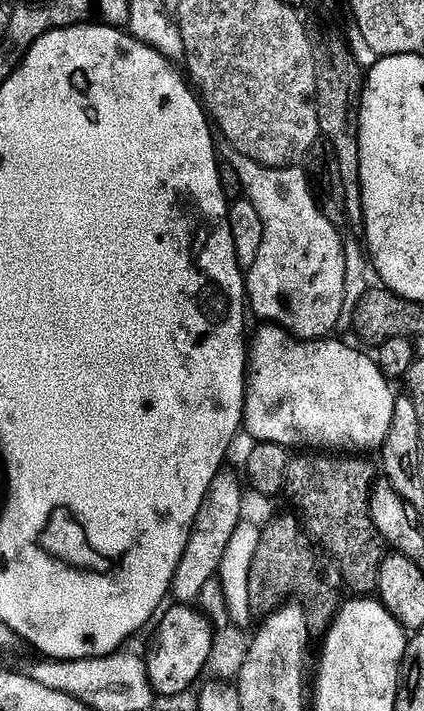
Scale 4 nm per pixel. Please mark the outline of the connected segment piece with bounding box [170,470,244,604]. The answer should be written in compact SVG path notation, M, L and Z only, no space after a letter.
M224 470L219 471L212 476L198 514L192 520L187 533L187 544L172 578L170 594L177 603L190 604L197 601L204 584L217 575L223 552L243 514L242 490L237 478Z

